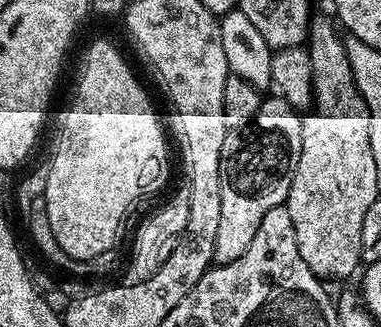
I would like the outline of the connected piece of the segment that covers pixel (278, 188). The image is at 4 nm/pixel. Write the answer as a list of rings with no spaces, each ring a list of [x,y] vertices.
[[[267,97],[252,123],[227,132],[225,145],[221,145],[221,226],[217,228],[216,264],[237,261],[249,249],[253,237],[257,237],[261,217],[269,209],[286,204],[289,185],[293,185],[293,173],[297,173],[297,161],[301,157],[302,128],[303,121],[296,108],[284,99]]]

